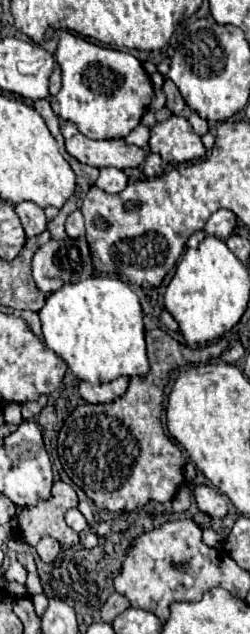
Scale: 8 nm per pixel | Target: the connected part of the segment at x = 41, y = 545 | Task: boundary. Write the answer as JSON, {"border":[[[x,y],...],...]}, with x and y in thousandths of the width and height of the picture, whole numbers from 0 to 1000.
{"border":[[[168,849],[144,861],[144,871],[152,877],[168,880],[168,886],[216,886],[224,877],[240,874],[240,858],[216,852],[216,849]]]}

